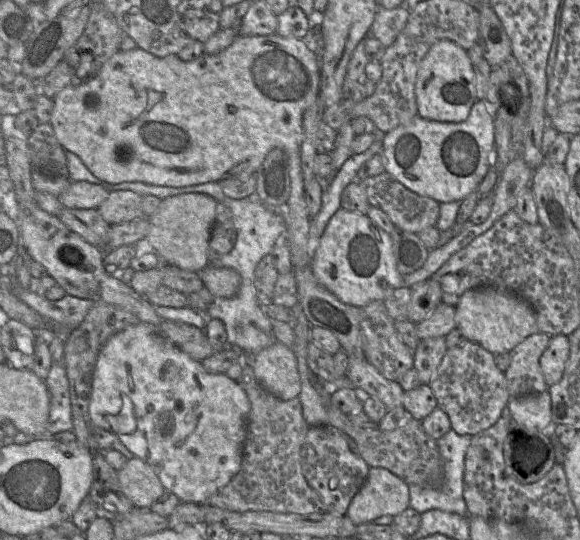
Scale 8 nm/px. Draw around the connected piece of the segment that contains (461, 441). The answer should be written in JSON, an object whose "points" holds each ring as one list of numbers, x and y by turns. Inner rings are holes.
{"points":[[451,429,436,441,437,448,442,459,442,481,437,487,423,487,415,484,408,485,410,492,410,508,413,508,420,514,432,509,439,509,445,512,456,513,462,516,468,514,463,491,465,457,471,439,471,435,459,435,453,429]]}

